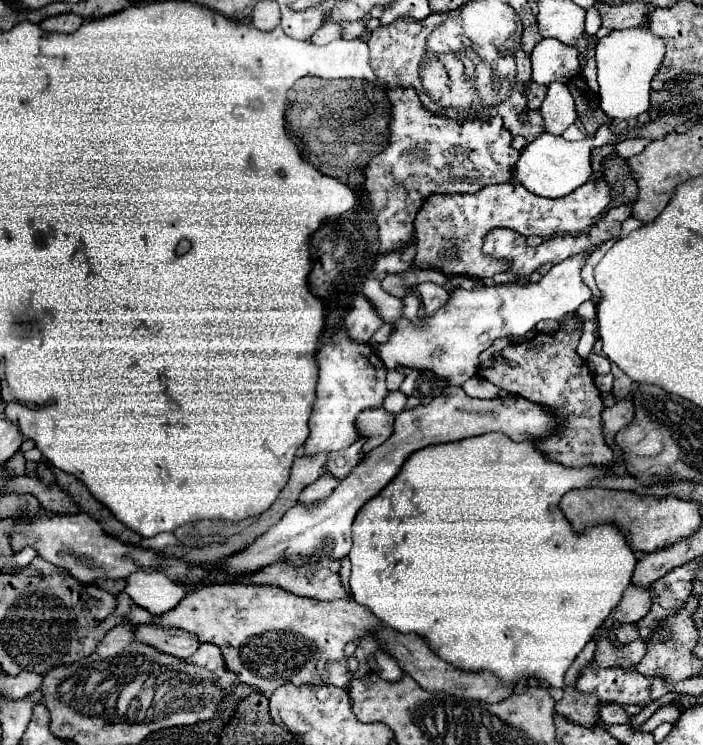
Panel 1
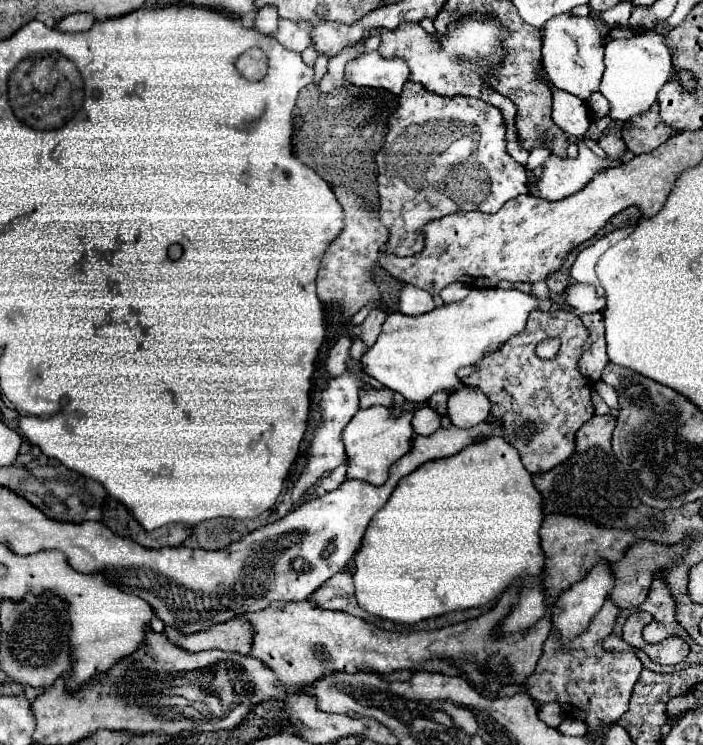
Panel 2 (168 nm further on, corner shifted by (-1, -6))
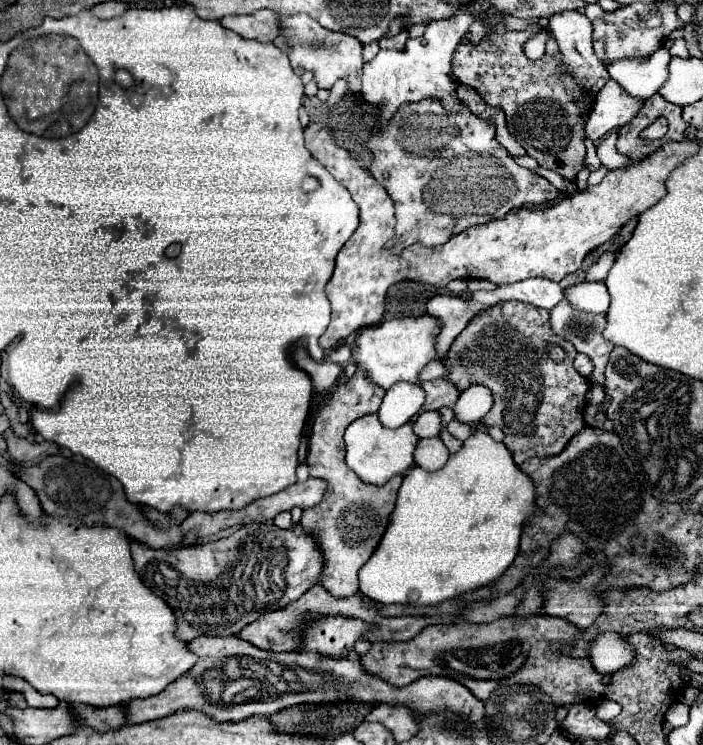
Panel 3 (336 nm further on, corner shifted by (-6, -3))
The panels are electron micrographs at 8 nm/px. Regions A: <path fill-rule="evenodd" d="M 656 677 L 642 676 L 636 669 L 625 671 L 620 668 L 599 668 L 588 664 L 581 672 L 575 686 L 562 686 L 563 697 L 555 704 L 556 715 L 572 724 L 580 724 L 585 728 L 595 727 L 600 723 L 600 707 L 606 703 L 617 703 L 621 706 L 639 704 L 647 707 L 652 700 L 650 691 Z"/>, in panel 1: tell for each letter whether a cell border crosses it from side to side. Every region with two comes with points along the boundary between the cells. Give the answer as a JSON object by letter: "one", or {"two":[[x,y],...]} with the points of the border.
{"A":{"two":[[575,685],[584,693],[593,693],[602,704]]}}

